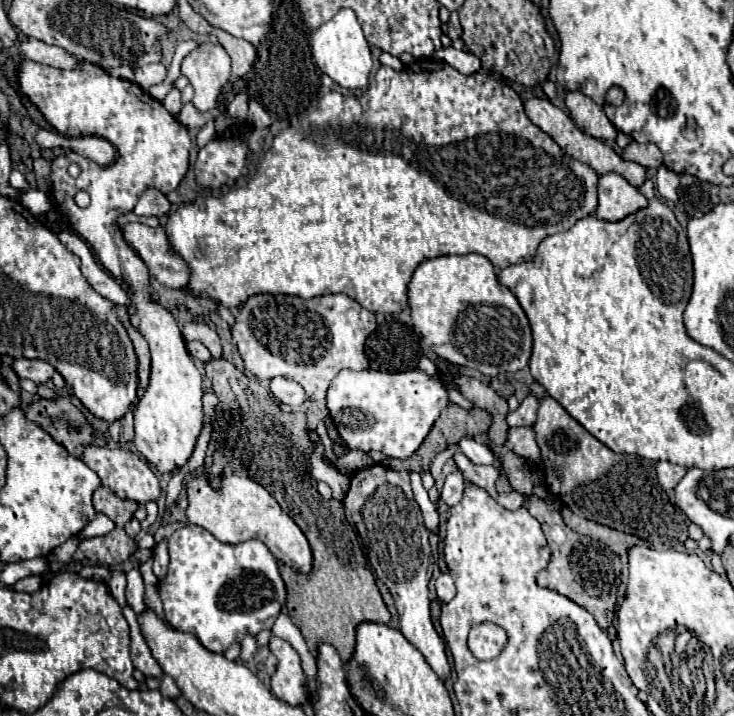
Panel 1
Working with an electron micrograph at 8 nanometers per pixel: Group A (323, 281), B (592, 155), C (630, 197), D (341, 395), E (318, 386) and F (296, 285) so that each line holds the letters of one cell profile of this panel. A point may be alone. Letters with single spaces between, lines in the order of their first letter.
A F
B
C
D
E

